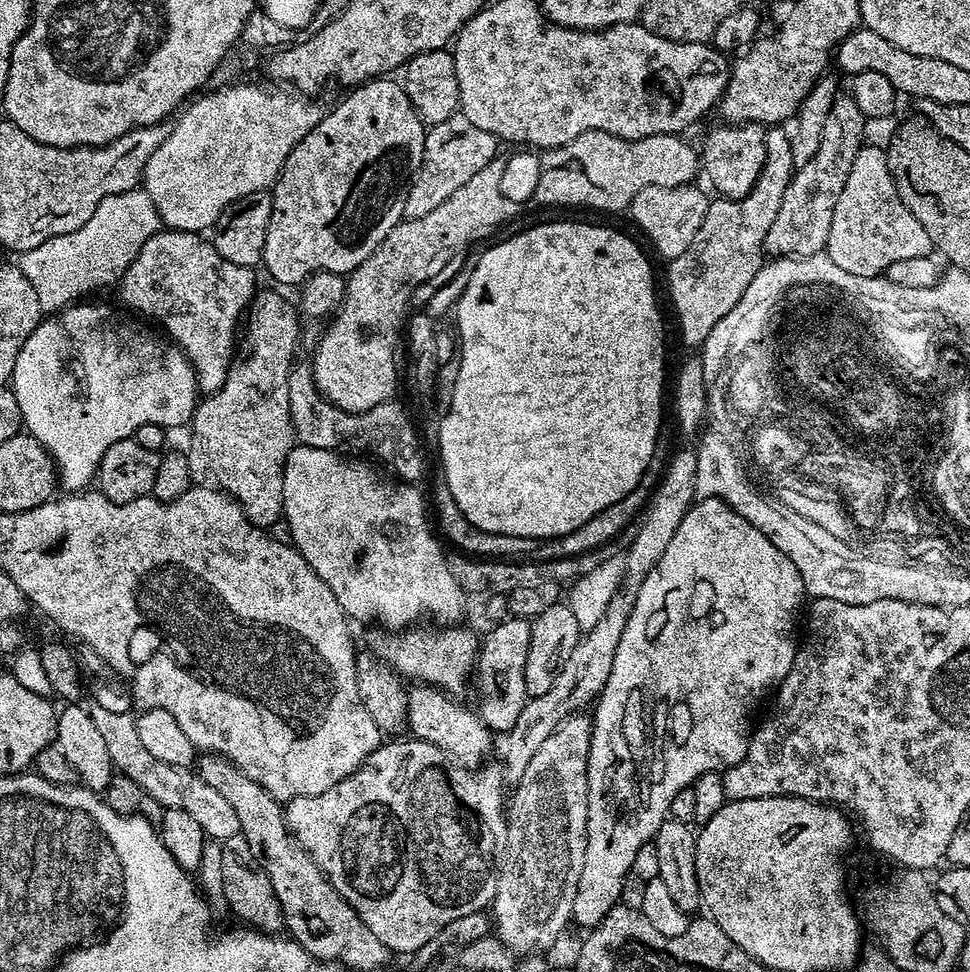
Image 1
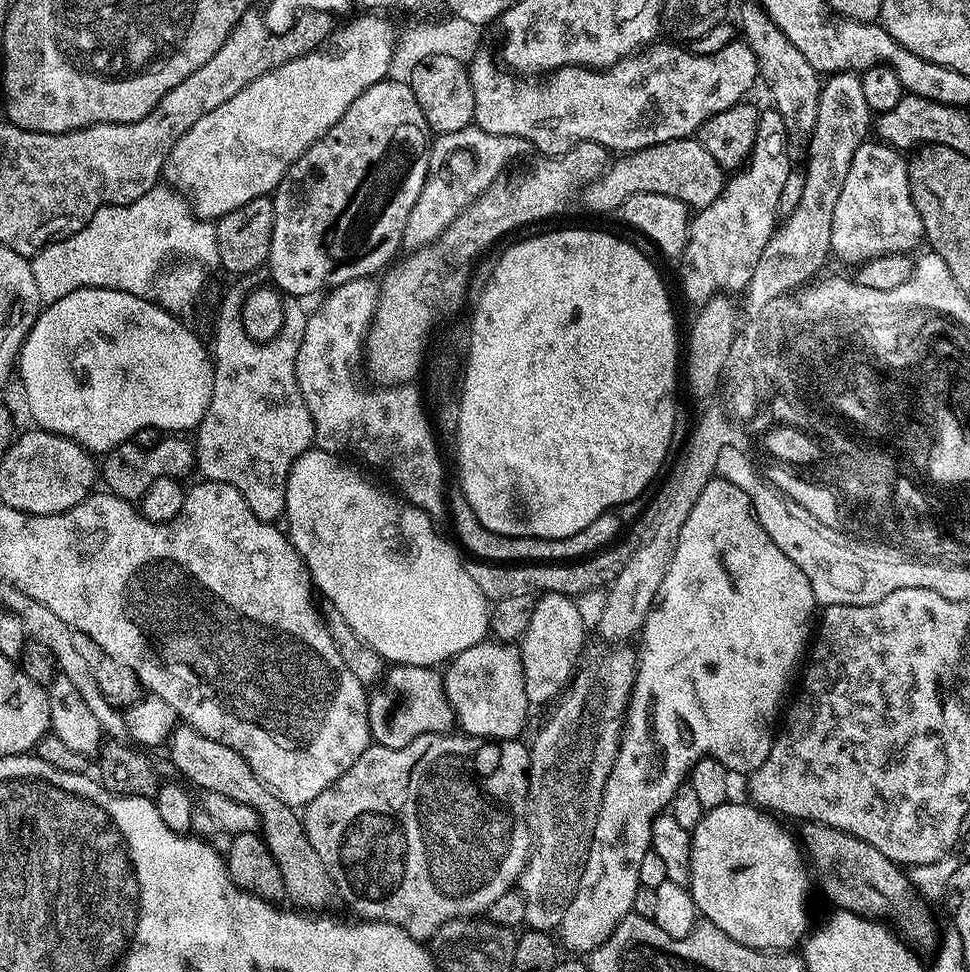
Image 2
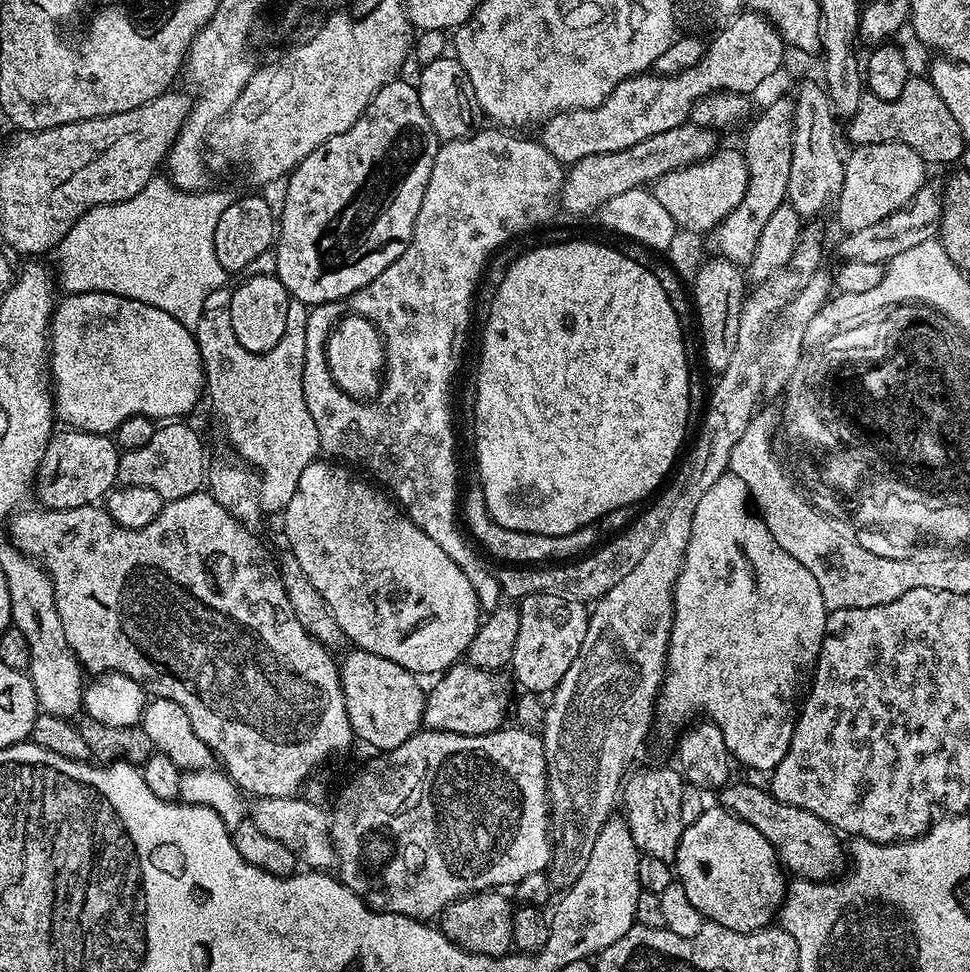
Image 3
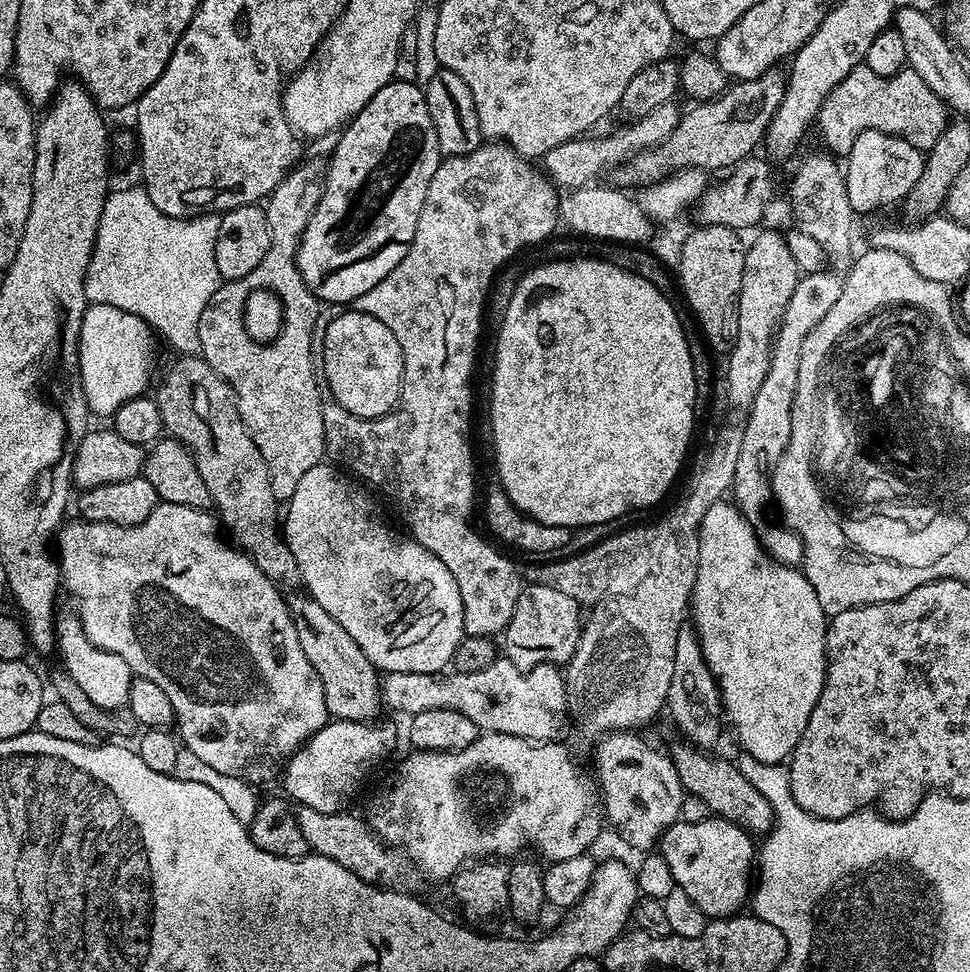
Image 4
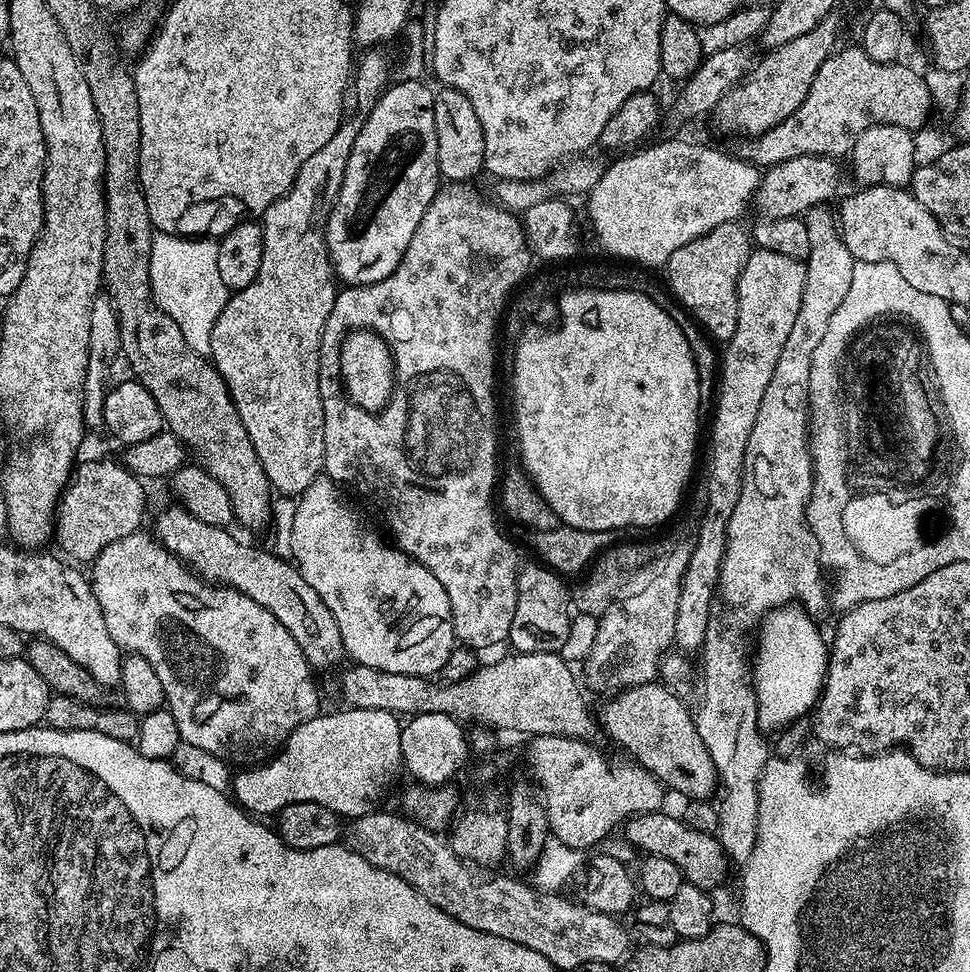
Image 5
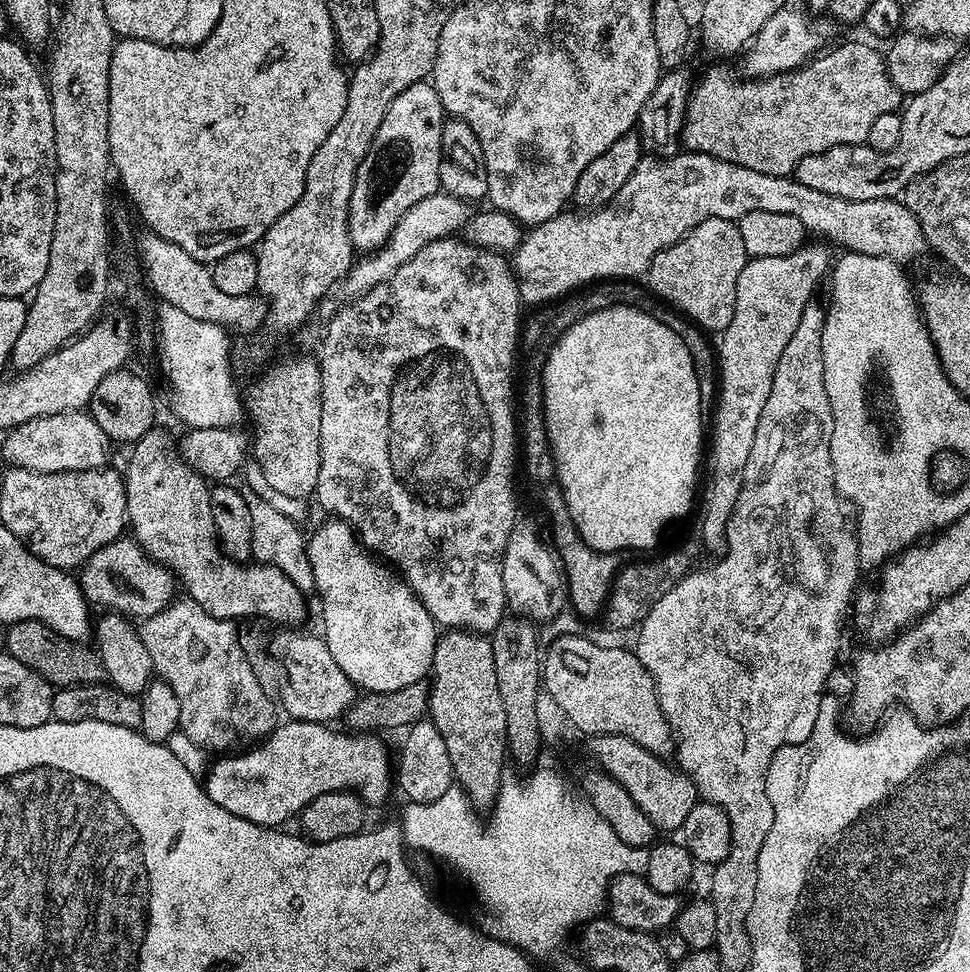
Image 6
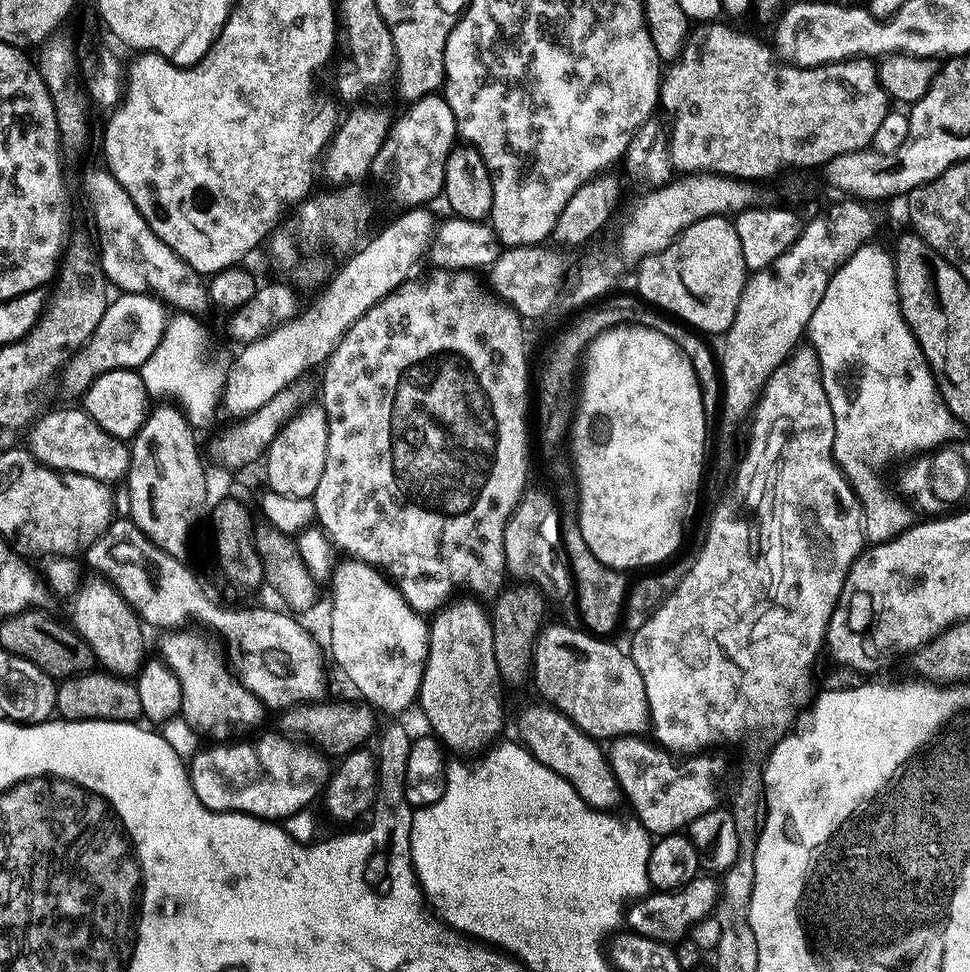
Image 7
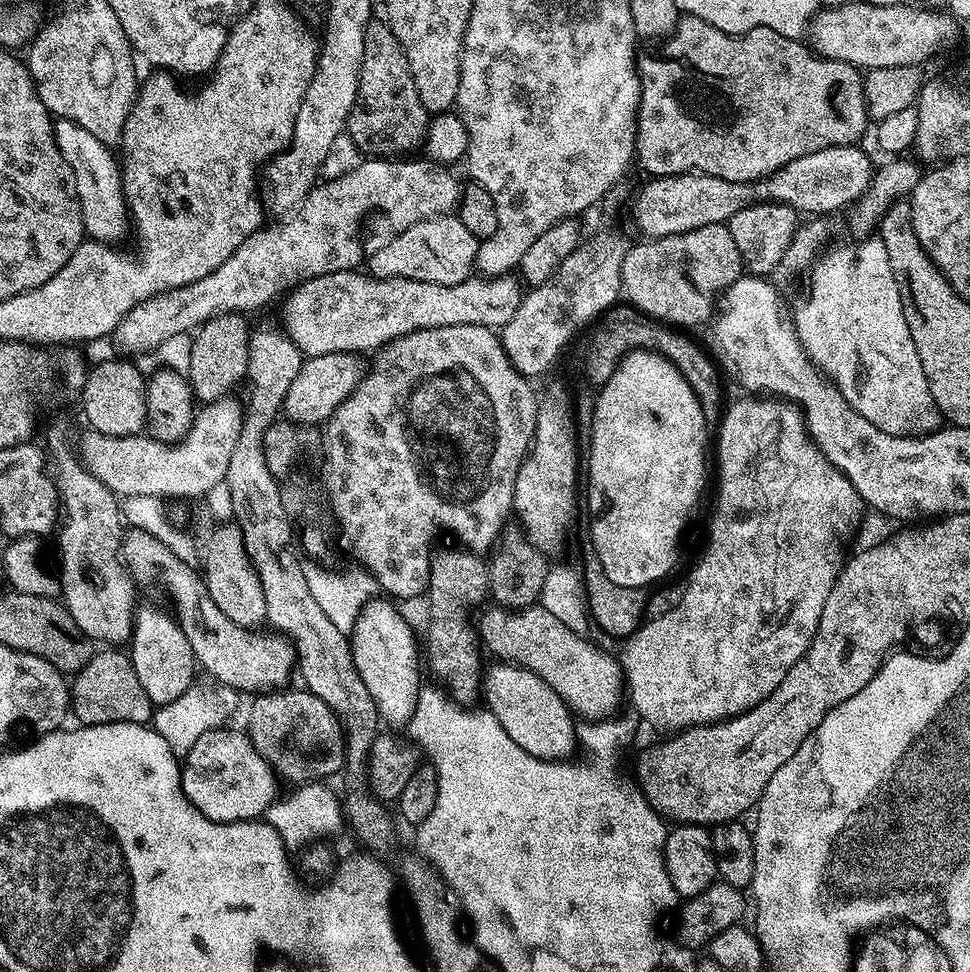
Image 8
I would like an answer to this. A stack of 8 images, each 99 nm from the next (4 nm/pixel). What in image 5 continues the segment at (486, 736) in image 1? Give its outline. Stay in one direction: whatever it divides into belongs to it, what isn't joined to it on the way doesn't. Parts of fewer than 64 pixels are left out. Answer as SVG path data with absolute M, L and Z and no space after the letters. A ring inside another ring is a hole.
M175 507L164 508L156 516L154 535L167 552L175 554L201 580L236 588L240 593L254 599L254 602L258 602L260 606L264 606L266 610L270 610L301 647L302 654L306 656L308 664L313 669L328 668L332 664L338 663L341 657L345 657L346 653L341 631L338 629L338 622L330 613L329 607L322 602L322 598L318 597L314 588L310 586L306 578L302 577L300 569L296 567L295 563L289 562L287 559L284 561L282 557L275 556L274 553L267 552L264 548L255 548L252 544L243 544L242 541L235 540L231 536L231 531L228 528L215 528L206 522L202 522L194 514L190 514L184 507Z

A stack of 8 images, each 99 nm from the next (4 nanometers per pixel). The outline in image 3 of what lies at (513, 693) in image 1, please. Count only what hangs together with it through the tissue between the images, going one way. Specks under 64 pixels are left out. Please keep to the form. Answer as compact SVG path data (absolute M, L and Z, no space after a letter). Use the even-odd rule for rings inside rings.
M457 662L439 677L432 692L427 693L424 701L425 729L433 732L449 732L463 736L481 736L497 732L505 727L507 716L514 704L514 695L508 689L507 675L499 671L476 668L467 662Z

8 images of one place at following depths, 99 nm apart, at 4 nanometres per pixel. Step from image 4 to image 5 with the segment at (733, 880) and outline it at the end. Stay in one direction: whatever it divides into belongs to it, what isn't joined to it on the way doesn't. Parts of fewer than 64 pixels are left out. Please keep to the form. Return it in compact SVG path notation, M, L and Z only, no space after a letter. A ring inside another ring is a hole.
M640 814L629 819L622 828L622 832L628 835L627 843L633 849L641 848L641 853L649 856L670 858L670 862L674 862L674 866L684 872L685 881L689 884L705 890L718 887L724 880L724 864L726 865L726 857L719 839L711 832L699 832L689 828L679 815L663 816Z

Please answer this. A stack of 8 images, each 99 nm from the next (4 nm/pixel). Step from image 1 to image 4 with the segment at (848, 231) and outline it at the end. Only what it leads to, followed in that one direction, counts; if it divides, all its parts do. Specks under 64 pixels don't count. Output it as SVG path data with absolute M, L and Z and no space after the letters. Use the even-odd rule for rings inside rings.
M866 130L858 134L848 152L844 168L846 198L850 198L853 213L874 212L887 204L899 205L910 194L914 182L922 178L924 157L925 153L921 149L910 146L910 142L897 136L878 130Z

